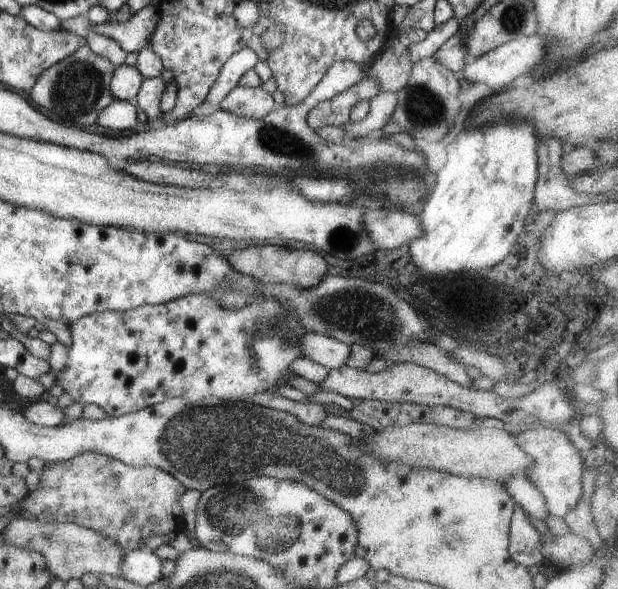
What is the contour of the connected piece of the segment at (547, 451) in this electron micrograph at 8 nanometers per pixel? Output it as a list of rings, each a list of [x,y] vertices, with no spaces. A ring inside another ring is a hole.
[[[557,426],[533,427],[527,432],[519,433],[515,440],[515,444],[525,454],[529,454],[531,462],[533,462],[527,466],[527,472],[524,475],[527,482],[533,488],[537,488],[537,492],[543,494],[547,514],[563,518],[566,512],[576,507],[577,500],[581,496],[581,476],[583,476],[584,470],[581,458],[571,444],[565,428]]]

